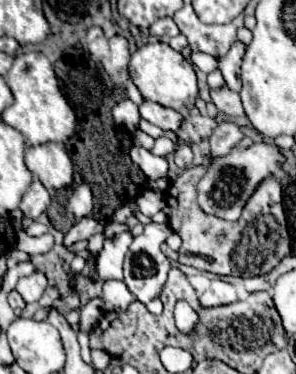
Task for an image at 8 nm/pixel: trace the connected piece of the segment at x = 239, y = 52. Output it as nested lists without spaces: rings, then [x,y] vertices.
[[[235,43],[229,53],[219,59],[219,69],[225,77],[225,85],[231,89],[231,91],[239,91],[241,89],[241,79],[239,79],[239,69],[241,69],[241,63],[243,63],[243,53],[245,53],[245,45],[243,43]]]

